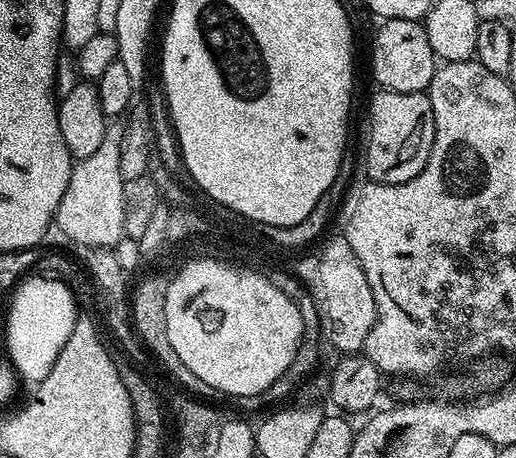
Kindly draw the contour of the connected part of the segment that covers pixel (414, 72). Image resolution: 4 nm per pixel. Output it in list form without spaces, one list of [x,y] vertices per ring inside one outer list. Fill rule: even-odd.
[[[383,20],[375,32],[375,41],[371,44],[371,76],[379,83],[380,89],[401,94],[427,92],[433,82],[437,67],[437,57],[433,46],[429,46],[429,34],[418,20]]]

